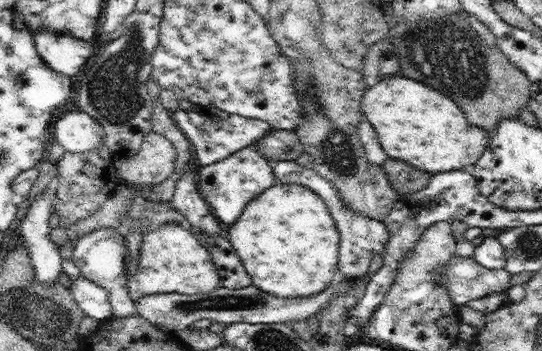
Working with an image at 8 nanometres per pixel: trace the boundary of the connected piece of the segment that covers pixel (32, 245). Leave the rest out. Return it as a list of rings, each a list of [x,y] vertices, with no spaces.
[[[56,186],[45,189],[33,200],[24,220],[17,222],[19,234],[29,252],[30,264],[34,268],[35,281],[42,285],[56,284],[63,272],[59,245],[49,237],[49,219],[55,211],[56,192]]]

